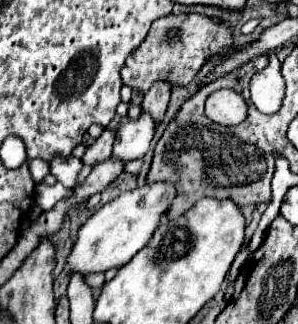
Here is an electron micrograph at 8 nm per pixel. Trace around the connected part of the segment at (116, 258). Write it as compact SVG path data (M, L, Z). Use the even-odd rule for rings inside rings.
M155 182L123 192L115 200L95 210L93 216L79 228L77 240L67 256L65 268L69 276L75 272L81 272L81 276L87 276L91 272L107 272L109 268L121 268L123 264L127 264L149 242L173 198L175 198L173 184Z

